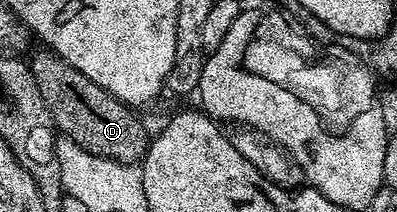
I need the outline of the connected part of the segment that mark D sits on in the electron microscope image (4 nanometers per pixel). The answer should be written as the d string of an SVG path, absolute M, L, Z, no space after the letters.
M46 50L39 51L32 60L29 59L28 65L55 129L93 155L130 165L139 163L145 157L150 136L139 118L134 116L135 111L57 55Z

